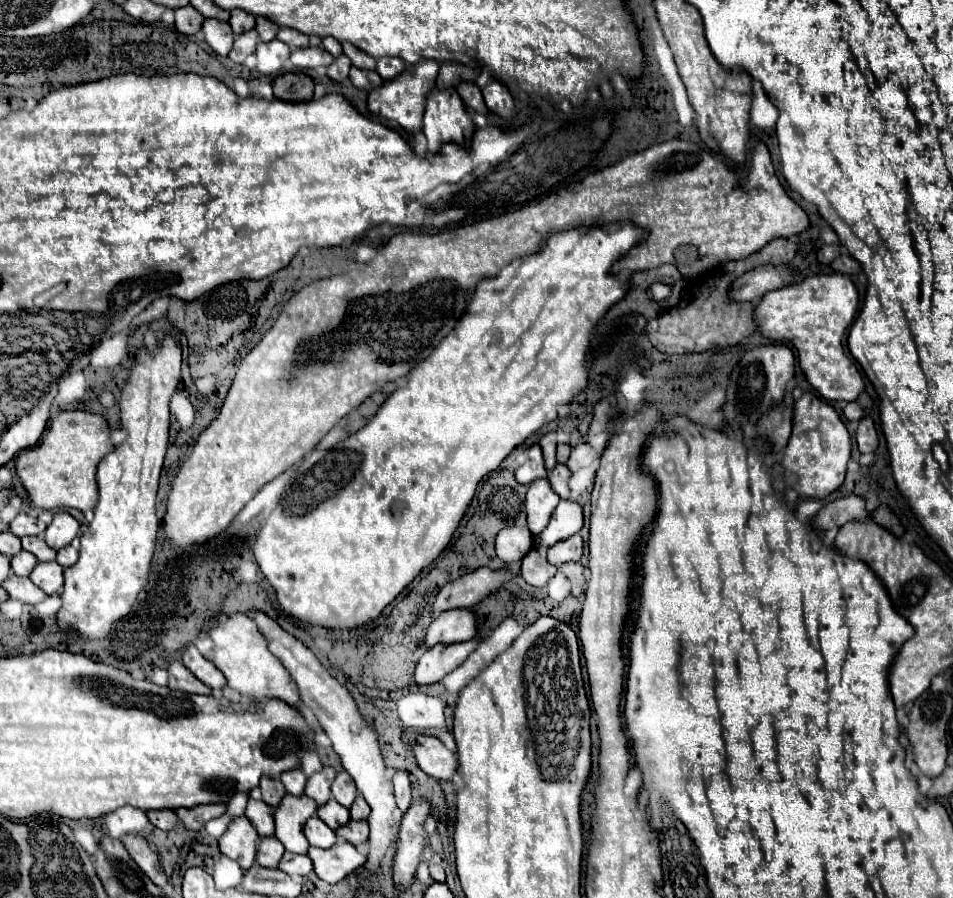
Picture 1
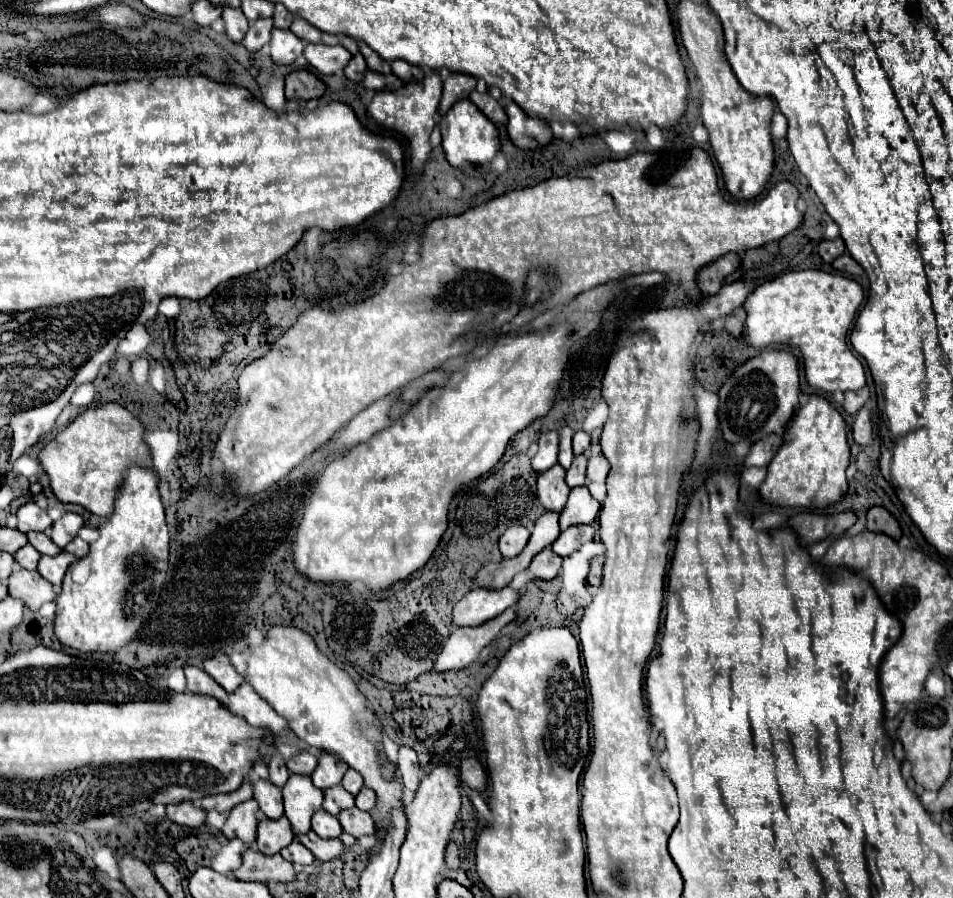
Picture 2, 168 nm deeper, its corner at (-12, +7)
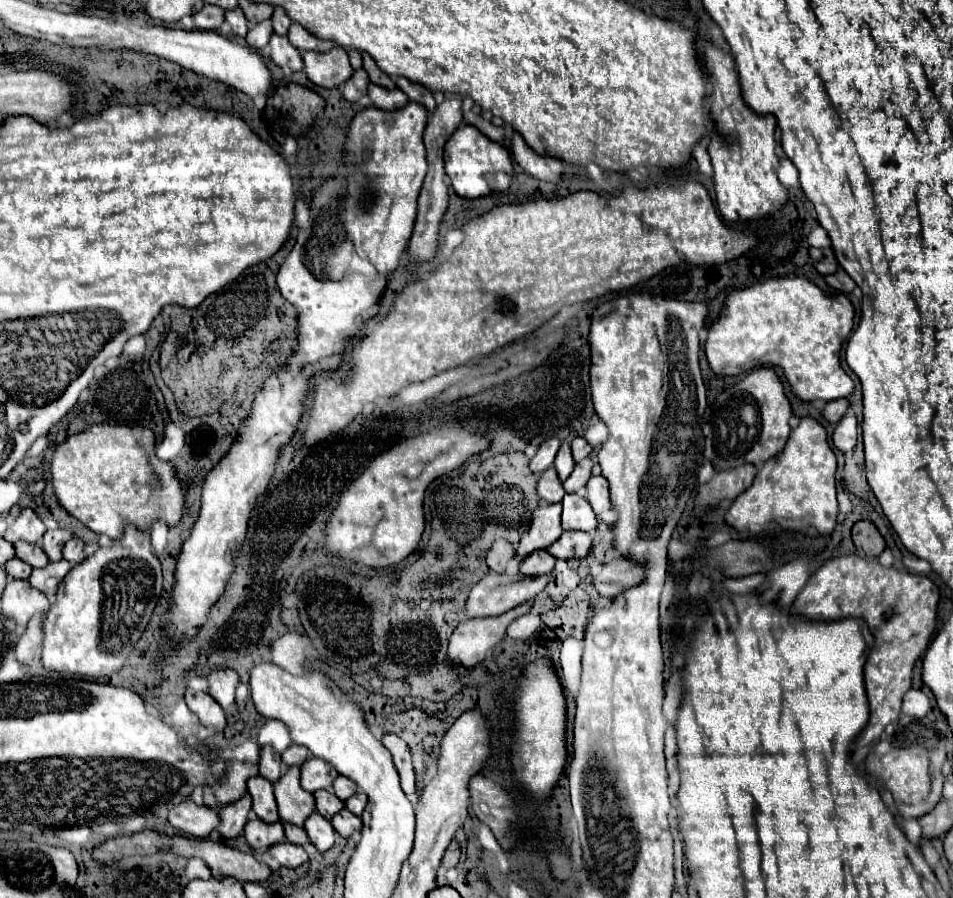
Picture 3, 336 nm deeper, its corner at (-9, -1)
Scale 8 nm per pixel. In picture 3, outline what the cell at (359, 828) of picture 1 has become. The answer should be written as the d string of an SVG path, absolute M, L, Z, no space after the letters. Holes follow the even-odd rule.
M342 808L342 812L338 812L330 822L332 822L334 830L336 830L340 836L344 836L344 838L350 838L354 830L360 830L360 828L362 828L360 818L354 816L354 814L350 814L350 810L346 810L346 808Z

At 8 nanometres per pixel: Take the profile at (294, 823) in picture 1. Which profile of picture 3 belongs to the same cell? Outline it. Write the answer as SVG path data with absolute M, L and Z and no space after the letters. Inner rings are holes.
M300 766L288 768L274 784L274 796L282 822L302 826L314 810L314 796L300 786Z

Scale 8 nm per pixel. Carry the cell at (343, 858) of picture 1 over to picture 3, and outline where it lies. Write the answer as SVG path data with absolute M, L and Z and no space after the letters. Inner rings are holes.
M282 824L284 826L284 836L286 836L286 840L288 842L292 842L292 844L300 844L300 846L304 846L306 842L308 842L308 836L306 836L306 832L304 832L304 828L300 828L300 826L292 826L292 824Z

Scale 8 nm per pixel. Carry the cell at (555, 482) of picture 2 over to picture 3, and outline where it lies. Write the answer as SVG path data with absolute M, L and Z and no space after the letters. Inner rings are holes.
M550 466L550 470L544 470L540 474L540 480L538 480L538 494L542 500L554 504L554 502L562 502L562 496L566 494L564 488L562 488L562 482L554 470L554 466Z

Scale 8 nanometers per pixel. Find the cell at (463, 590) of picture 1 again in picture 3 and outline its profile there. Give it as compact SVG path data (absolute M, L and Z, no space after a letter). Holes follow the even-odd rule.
M546 504L538 506L532 512L532 522L528 530L522 534L522 544L516 552L516 560L520 562L528 554L540 548L548 548L554 538L560 538L562 526L560 526L560 514L562 514L562 504Z

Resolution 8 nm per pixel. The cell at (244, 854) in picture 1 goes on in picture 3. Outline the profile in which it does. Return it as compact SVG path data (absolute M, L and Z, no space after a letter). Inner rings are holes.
M244 794L238 802L232 802L230 806L222 806L220 810L220 834L224 838L236 838L244 832L244 826L248 822L248 814L252 808L250 794Z

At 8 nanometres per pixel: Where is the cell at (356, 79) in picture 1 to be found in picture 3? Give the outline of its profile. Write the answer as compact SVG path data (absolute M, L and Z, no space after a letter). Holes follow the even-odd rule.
M376 84L368 86L368 96L374 102L374 106L382 108L382 110L398 110L410 102L402 90L398 90L398 88L386 90L386 88L376 86Z

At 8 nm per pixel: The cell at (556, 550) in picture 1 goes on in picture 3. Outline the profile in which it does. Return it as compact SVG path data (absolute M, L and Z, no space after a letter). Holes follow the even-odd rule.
M564 532L554 544L548 546L548 552L554 558L562 560L572 560L572 558L582 558L590 548L590 536L586 532Z

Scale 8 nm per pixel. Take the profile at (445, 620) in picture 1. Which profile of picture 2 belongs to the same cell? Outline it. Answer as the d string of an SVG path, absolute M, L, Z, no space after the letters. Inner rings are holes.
M507 586L505 590L483 590L473 588L465 598L461 598L453 608L453 626L481 626L495 616L499 616L503 610L511 608L517 602L517 592Z

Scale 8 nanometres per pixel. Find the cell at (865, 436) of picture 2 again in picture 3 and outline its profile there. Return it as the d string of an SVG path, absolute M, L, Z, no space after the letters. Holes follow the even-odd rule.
M852 412L844 414L842 420L838 422L834 434L832 434L832 442L840 452L852 452L856 446L856 418Z

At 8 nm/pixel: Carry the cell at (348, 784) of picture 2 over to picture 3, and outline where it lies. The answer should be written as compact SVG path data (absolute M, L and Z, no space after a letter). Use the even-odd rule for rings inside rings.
M338 776L338 778L334 780L332 788L334 788L334 794L336 794L342 802L348 800L348 798L358 790L358 786L356 786L350 778L344 778L344 776Z

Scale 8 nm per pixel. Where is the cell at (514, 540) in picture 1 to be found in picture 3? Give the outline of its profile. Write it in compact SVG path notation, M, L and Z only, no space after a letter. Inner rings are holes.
M496 540L486 554L486 564L492 572L504 572L512 558L514 558L514 550L512 550L510 542Z

